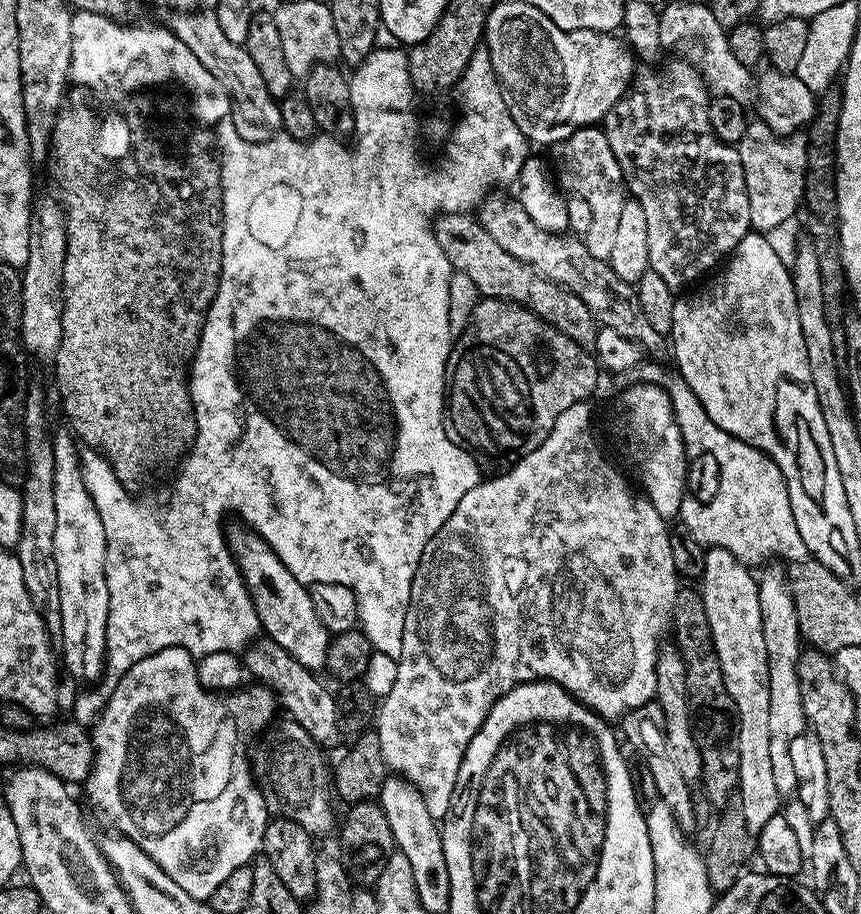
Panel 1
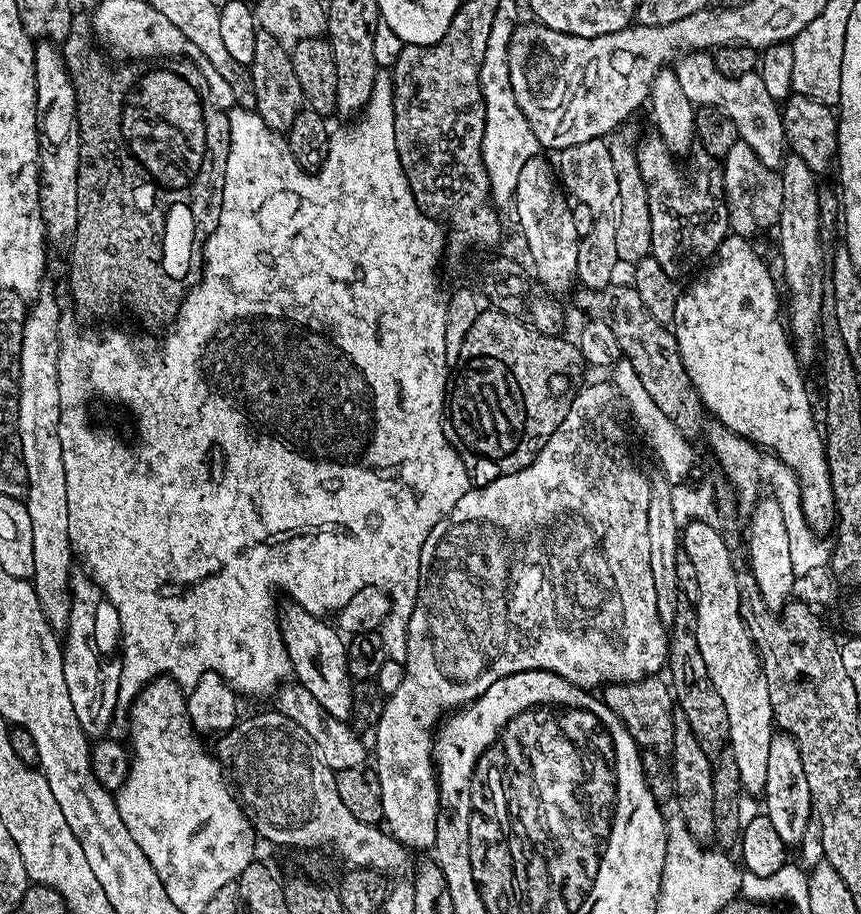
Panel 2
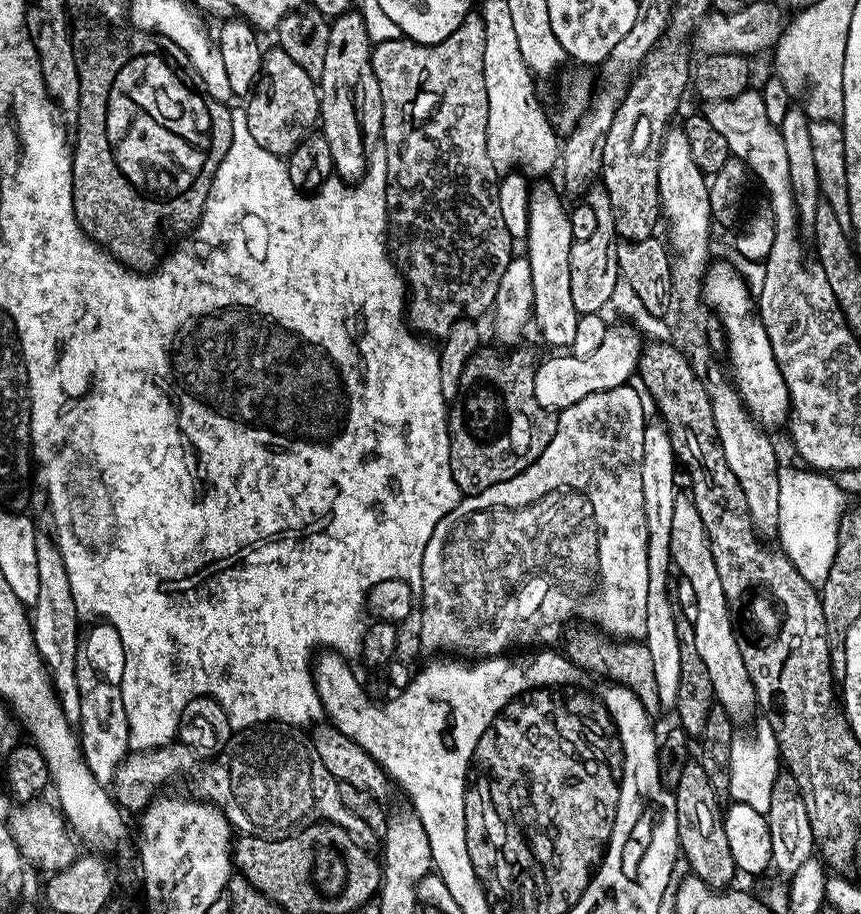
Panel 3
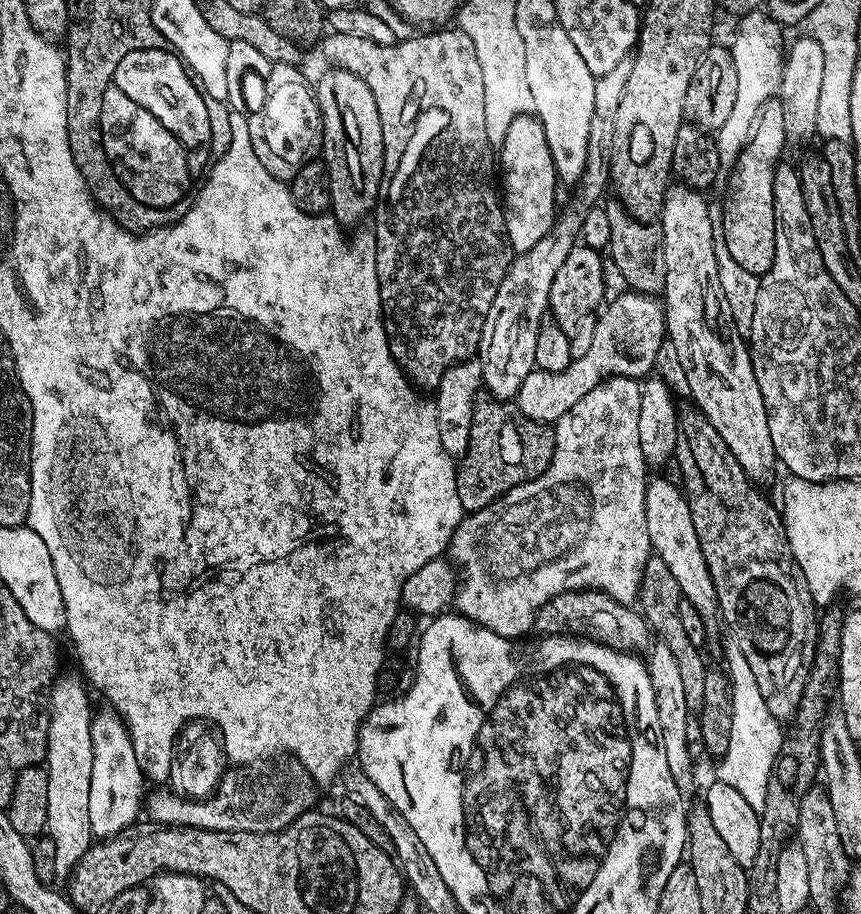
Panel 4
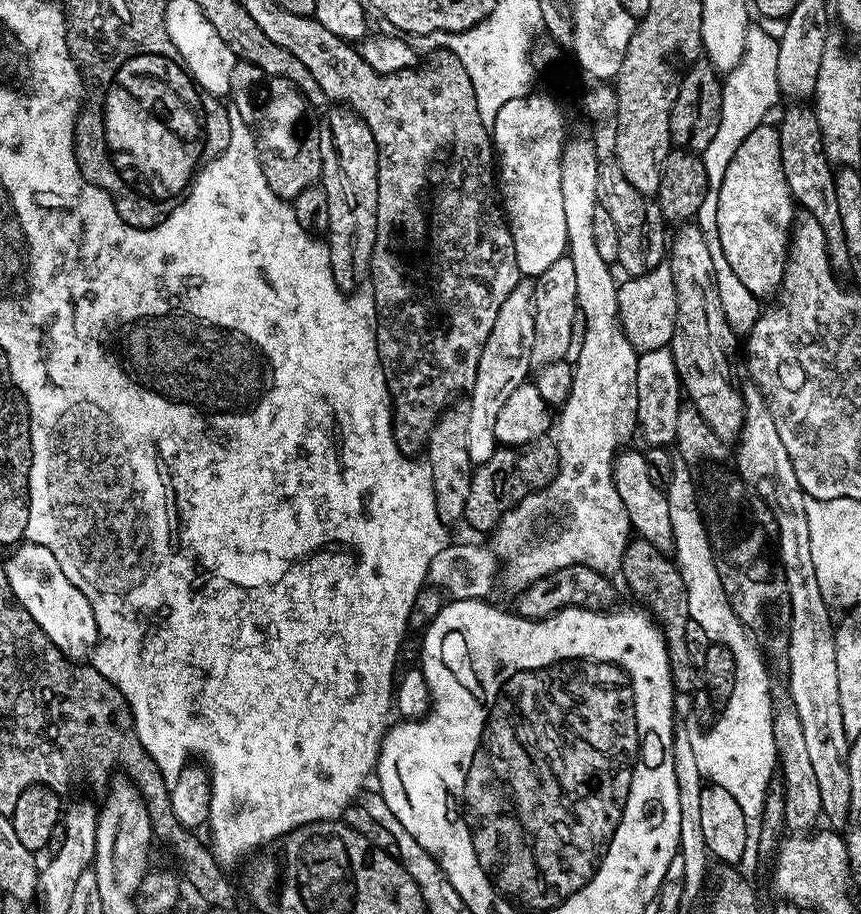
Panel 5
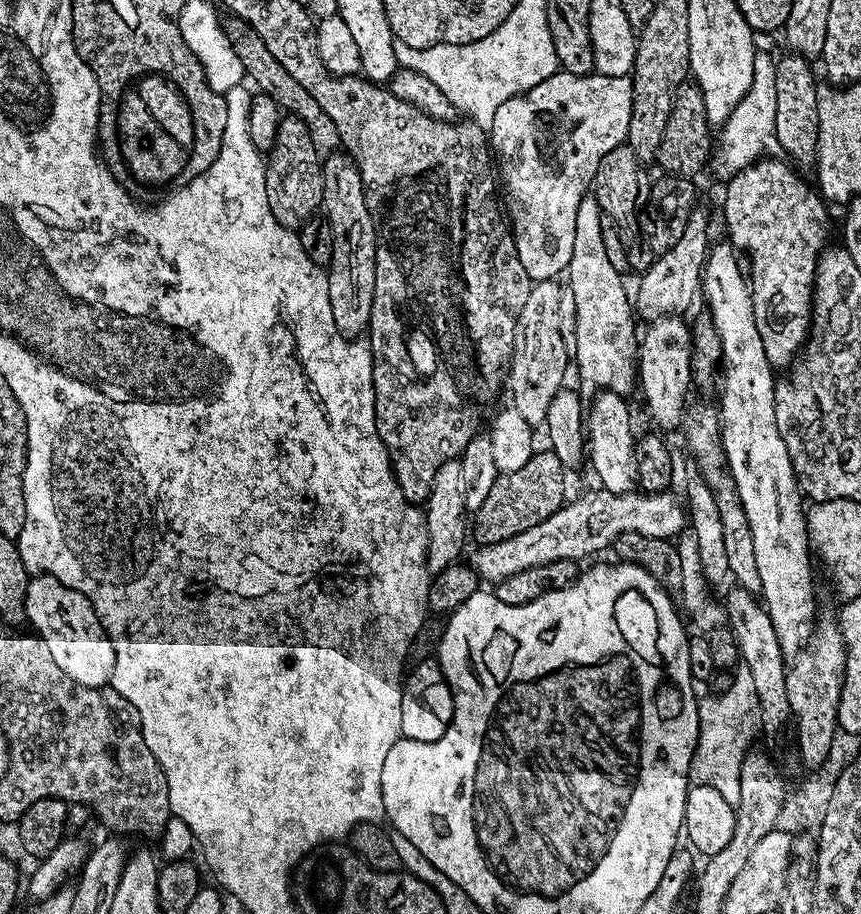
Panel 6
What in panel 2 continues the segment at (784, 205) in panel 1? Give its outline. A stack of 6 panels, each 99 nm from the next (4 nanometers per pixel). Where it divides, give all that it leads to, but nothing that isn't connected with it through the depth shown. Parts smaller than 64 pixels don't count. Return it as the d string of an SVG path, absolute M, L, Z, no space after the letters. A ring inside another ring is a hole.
M742 142L730 149L730 154L722 157L724 164L724 188L722 200L728 210L728 226L735 235L756 238L767 228L775 229L782 214L782 182L779 171L767 168L756 157L754 150Z

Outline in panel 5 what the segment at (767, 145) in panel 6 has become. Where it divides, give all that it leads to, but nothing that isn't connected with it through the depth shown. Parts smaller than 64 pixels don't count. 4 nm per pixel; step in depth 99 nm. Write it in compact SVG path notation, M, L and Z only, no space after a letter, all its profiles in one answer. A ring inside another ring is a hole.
M757 26L749 27L743 56L735 70L727 73L723 83L722 115L719 119L718 131L700 156L707 174L708 190L702 206L699 207L696 225L702 230L706 246L709 247L710 258L713 259L719 286L719 298L722 302L723 313L726 314L727 324L738 336L746 336L752 331L757 318L762 314L762 306L759 299L750 295L744 284L737 281L737 275L734 274L734 270L731 269L726 259L726 254L722 251L718 229L719 189L722 178L725 177L726 167L730 164L730 159L734 158L735 151L746 140L747 135L768 118L768 112L778 102L781 103L782 97L777 78L779 49L779 39Z

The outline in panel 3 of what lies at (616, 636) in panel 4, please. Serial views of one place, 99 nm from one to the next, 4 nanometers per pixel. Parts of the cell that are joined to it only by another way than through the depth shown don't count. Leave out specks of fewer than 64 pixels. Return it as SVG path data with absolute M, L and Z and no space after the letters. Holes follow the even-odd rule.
M592 626L581 628L584 628L581 632L568 630L563 633L562 648L568 659L574 661L579 668L589 668L603 674L609 681L627 684L643 702L645 708L649 710L659 709L660 702L654 678L653 659L650 658L650 650L647 645L635 640L619 641Z

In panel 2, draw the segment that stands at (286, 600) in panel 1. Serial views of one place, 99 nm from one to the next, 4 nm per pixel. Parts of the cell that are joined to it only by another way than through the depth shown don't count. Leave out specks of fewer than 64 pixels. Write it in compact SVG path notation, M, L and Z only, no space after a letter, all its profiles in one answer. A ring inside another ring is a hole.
M289 603L288 609L279 613L280 632L284 636L284 645L288 651L288 657L292 663L295 679L302 687L310 691L334 718L347 721L352 714L352 686L353 679L348 675L348 654L346 640L333 625L327 624L327 619L315 616L307 612L302 606Z

